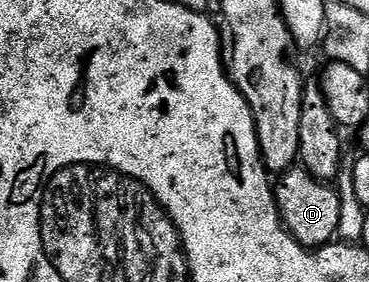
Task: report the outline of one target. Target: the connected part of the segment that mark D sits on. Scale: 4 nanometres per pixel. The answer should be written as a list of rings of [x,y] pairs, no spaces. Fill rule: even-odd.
[[[293,168],[279,175],[274,189],[280,220],[300,246],[318,250],[337,237],[342,204],[335,185],[319,182],[308,170]]]

